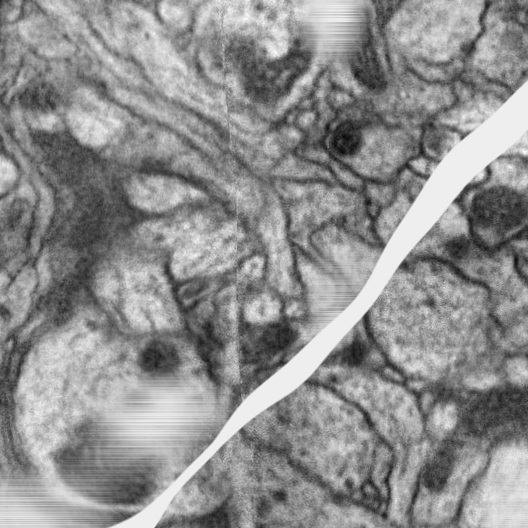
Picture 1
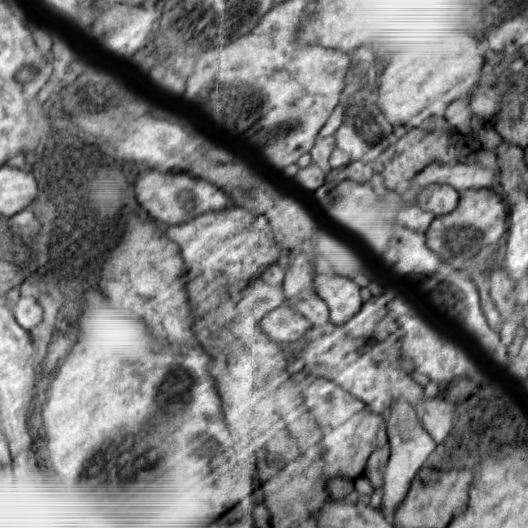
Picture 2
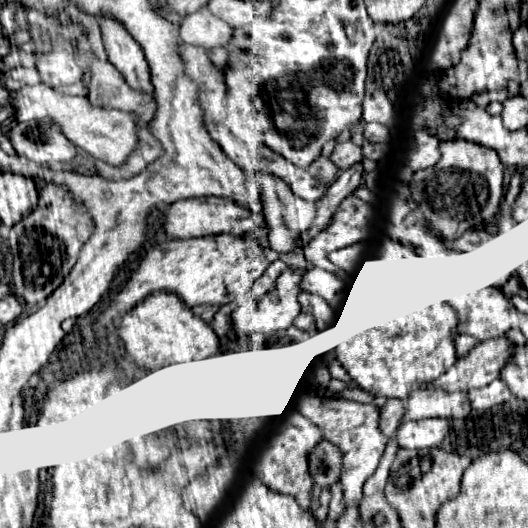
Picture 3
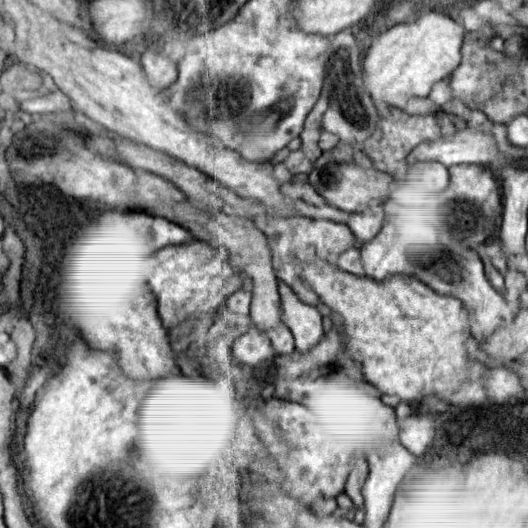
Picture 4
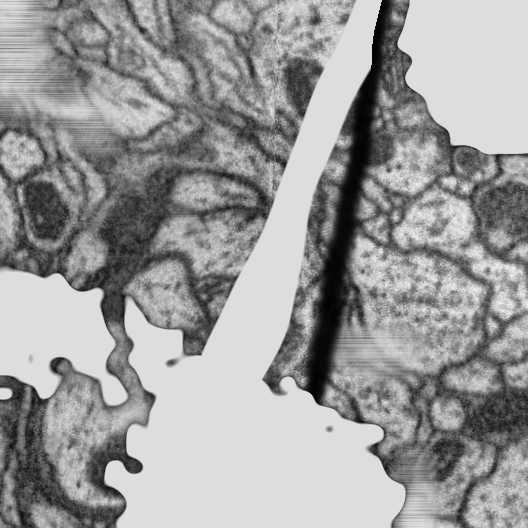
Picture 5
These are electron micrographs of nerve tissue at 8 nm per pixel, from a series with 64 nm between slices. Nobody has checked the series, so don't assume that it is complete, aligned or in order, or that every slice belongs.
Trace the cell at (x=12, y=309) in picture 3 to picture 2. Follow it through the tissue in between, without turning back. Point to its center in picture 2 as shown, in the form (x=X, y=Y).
(x=29, y=314)

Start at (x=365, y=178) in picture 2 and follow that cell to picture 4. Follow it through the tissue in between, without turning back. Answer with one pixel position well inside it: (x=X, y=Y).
(x=343, y=152)

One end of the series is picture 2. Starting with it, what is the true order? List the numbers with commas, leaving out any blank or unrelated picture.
2, 4, 1, 5, 3

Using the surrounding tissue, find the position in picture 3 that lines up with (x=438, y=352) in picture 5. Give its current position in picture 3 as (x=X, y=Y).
(x=414, y=381)

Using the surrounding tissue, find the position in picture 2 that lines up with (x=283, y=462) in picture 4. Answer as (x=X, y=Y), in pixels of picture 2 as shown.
(x=303, y=440)

